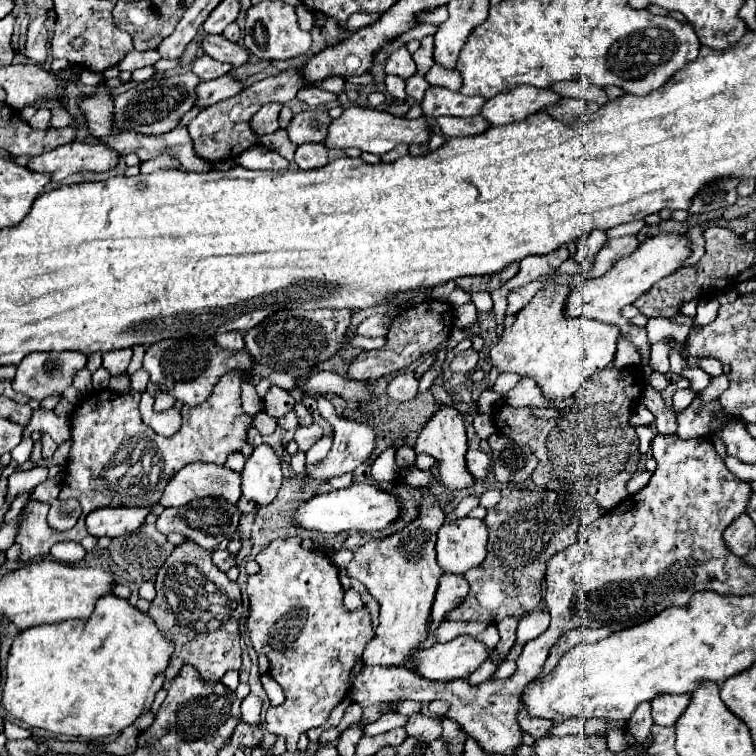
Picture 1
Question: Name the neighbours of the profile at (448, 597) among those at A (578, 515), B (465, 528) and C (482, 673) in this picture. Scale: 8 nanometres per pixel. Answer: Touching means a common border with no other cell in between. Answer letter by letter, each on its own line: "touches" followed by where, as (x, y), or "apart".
A: touches (463, 598)
B: touches (453, 573)
C: apart

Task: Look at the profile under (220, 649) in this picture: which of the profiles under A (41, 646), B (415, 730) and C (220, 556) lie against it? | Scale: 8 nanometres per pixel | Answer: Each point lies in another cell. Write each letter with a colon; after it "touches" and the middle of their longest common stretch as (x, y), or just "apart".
A: touches (167, 639)
B: apart
C: touches (215, 564)

